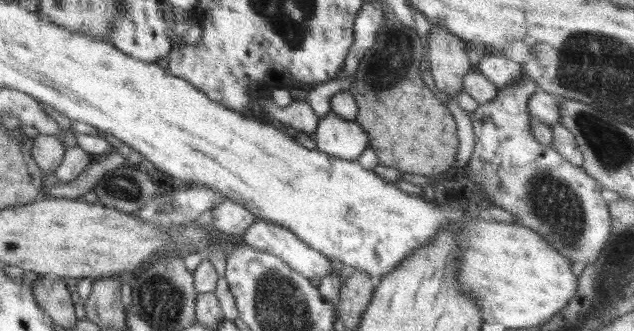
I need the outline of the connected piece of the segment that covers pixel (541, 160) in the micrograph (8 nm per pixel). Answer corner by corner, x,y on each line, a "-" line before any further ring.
527,75
521,76
521,82
519,84
513,84
511,88
503,88
503,90
498,90
498,95
495,96
490,103
485,103
479,105
477,109
470,112
471,122
473,125
473,130
475,133
475,146
473,152
471,153
470,160
468,162
469,167
467,167
467,176
473,180
475,188
481,190
481,194
485,194
484,198
489,198
489,201
493,202
502,208
513,214
513,217
519,219
517,224
525,227
529,227
534,230
538,235
544,237
544,239
557,251
560,255
563,255
566,259
572,262
572,265
576,262
583,262
583,264
591,264
599,254
601,248
606,243
611,230
611,215
608,211
608,203
602,199
601,191
602,186
599,184
596,178
593,178
590,174
587,174
582,167
571,164
566,158
563,158
555,149
551,148
549,145
541,144
530,131
530,120
533,118
530,115
528,109
528,102
530,96
537,90
538,86
529,78

